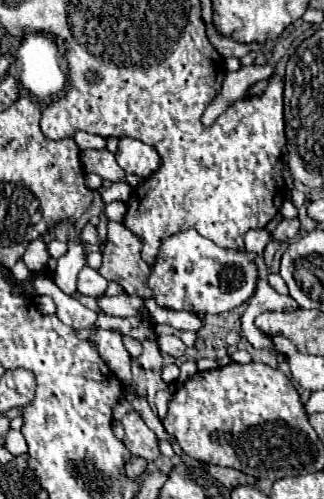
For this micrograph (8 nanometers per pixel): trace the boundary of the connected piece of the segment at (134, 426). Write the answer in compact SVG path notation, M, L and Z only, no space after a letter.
M130 412L122 418L124 424L124 444L128 446L128 450L134 456L144 458L146 462L156 462L160 458L160 450L158 450L158 438L156 434L144 424L144 420L140 418L138 412Z

